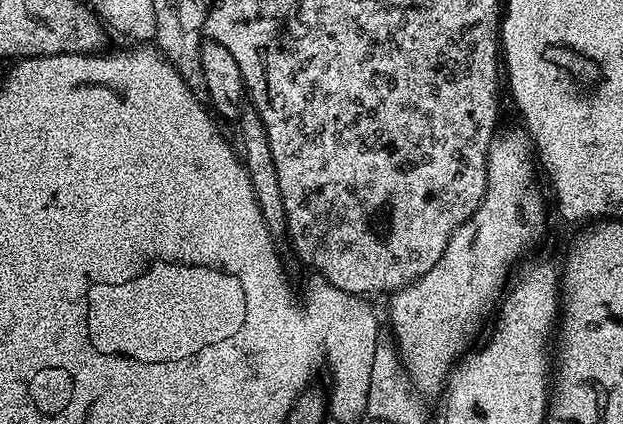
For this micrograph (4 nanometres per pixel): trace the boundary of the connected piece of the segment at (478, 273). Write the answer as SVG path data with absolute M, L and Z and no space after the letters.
M521 129L518 131L498 130L487 153L485 200L466 223L459 225L459 229L455 229L435 269L431 269L431 273L423 273L423 277L419 277L411 285L407 285L402 291L392 296L391 330L393 337L396 339L401 360L421 395L440 396L444 392L449 373L458 360L466 354L470 346L468 343L472 341L477 326L489 314L490 318L500 304L511 279L509 270L513 266L514 268L518 266L517 258L532 243L540 241L541 234L545 231L545 199L541 196L540 189L537 188L537 175L539 176L539 167L535 162L535 148L528 134Z

